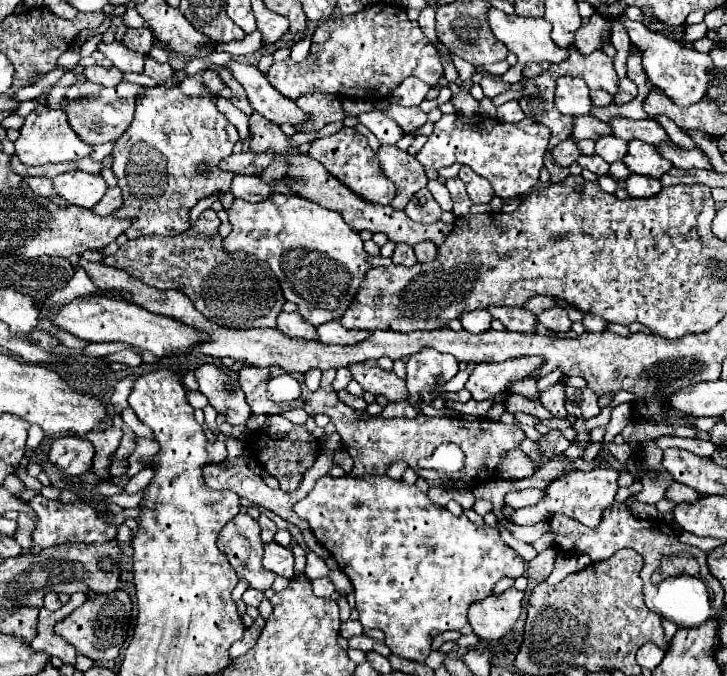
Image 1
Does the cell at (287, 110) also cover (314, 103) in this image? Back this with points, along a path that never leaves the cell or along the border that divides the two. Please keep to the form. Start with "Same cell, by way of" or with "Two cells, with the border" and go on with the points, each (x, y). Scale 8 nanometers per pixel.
Two cells, with the border (294, 100), (296, 106), (307, 116), (307, 120), (294, 125)

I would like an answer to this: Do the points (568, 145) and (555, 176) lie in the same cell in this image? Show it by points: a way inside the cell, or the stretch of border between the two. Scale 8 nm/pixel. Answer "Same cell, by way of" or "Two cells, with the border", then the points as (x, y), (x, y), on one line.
Two cells, with the border (547, 157), (555, 161), (555, 163), (558, 163), (560, 166), (568, 167)

